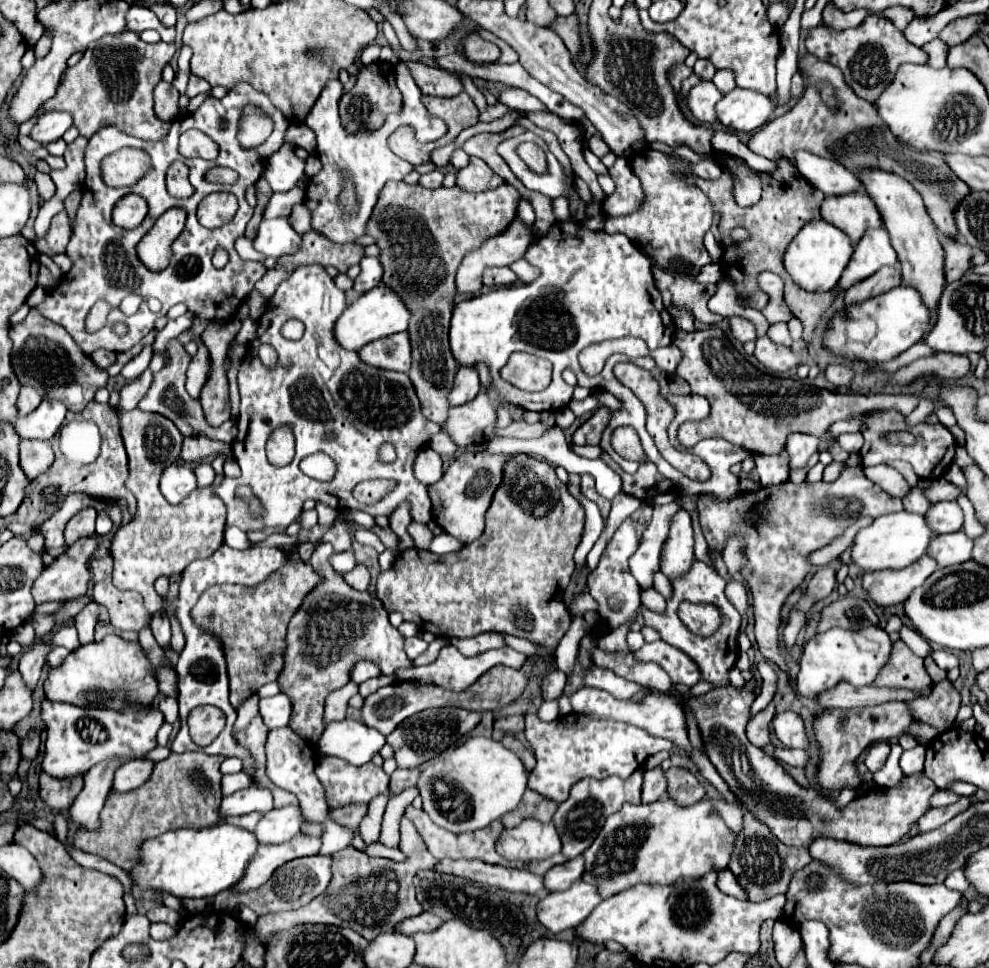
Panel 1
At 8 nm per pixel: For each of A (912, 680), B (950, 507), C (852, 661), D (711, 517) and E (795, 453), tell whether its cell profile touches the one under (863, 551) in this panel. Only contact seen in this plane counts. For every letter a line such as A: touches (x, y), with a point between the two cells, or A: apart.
A: apart
B: touches (928, 525)
C: apart
D: touches (886, 513)
E: apart

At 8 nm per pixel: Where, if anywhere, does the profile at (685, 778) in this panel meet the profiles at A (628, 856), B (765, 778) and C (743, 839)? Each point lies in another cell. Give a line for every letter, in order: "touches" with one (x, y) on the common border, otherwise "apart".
A: touches (680, 805)
B: apart
C: apart

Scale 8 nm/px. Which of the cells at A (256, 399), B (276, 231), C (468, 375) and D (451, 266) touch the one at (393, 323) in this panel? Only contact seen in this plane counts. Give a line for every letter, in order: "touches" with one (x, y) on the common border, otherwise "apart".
A: touches (333, 335)
B: apart
C: apart
D: touches (400, 300)

